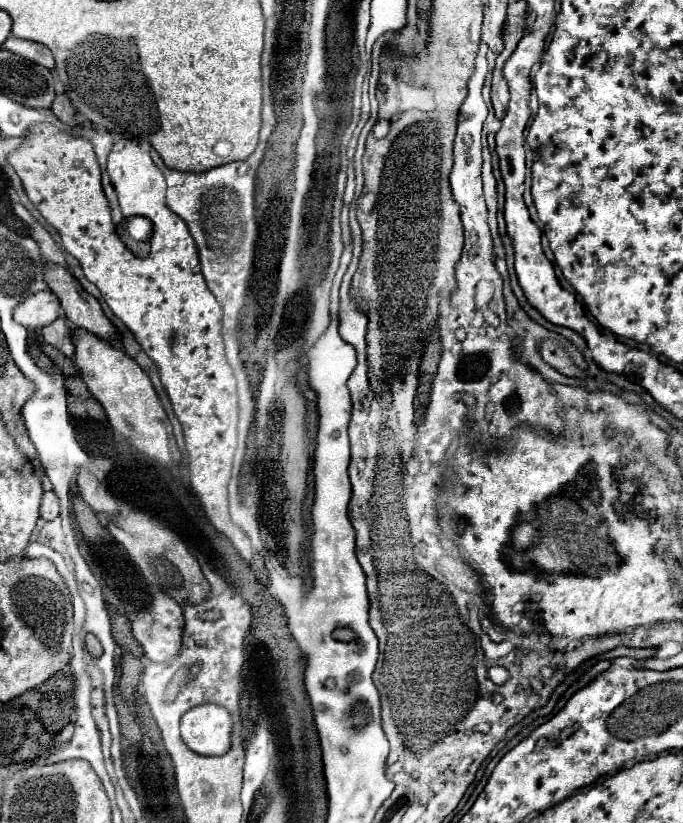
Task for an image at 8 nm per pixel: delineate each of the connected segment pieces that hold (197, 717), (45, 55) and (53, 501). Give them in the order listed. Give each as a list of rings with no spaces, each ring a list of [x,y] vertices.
[[[204,703],[182,715],[180,731],[192,751],[200,755],[224,755],[230,749],[232,717],[226,707]]]
[[[8,37],[6,43],[4,43],[4,49],[32,61],[32,63],[38,63],[38,65],[44,65],[48,69],[54,69],[54,57],[50,53],[48,47],[40,45],[40,43],[34,43],[34,41],[24,41],[24,39],[16,39],[16,37]]]
[[[46,491],[44,499],[42,499],[42,507],[40,507],[40,517],[44,521],[56,519],[60,515],[60,503],[58,503],[58,495],[54,495],[54,491]]]

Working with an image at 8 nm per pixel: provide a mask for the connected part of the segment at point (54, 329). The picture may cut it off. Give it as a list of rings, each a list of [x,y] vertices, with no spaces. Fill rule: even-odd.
[[[64,317],[56,319],[54,323],[46,325],[42,329],[42,339],[48,345],[54,345],[56,349],[60,349],[66,357],[74,355],[74,343],[72,343],[72,327],[68,325],[68,321]]]

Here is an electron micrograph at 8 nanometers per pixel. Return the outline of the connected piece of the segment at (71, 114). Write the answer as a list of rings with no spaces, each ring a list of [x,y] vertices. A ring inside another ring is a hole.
[[[56,95],[54,105],[52,105],[52,113],[60,121],[64,121],[64,123],[68,123],[72,127],[76,125],[76,111],[74,111],[74,107],[72,107],[72,103],[70,103],[70,99],[66,95]]]

